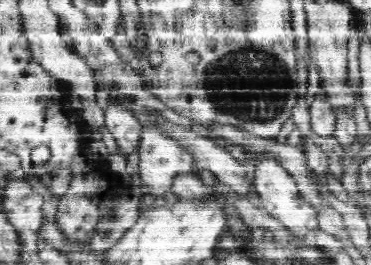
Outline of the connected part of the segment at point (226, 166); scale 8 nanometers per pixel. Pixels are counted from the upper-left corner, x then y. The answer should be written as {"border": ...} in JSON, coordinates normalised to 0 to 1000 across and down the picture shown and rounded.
{"border":[[[458,457],[442,460],[442,483],[464,498],[466,517],[488,525],[488,540],[515,543],[531,623],[580,657],[590,683],[623,706],[650,747],[668,755],[677,717],[682,709],[690,717],[693,634],[709,611],[709,596],[725,589],[720,574],[698,574],[682,596],[650,611],[585,551],[574,528],[531,513],[515,487],[507,491]]]}

